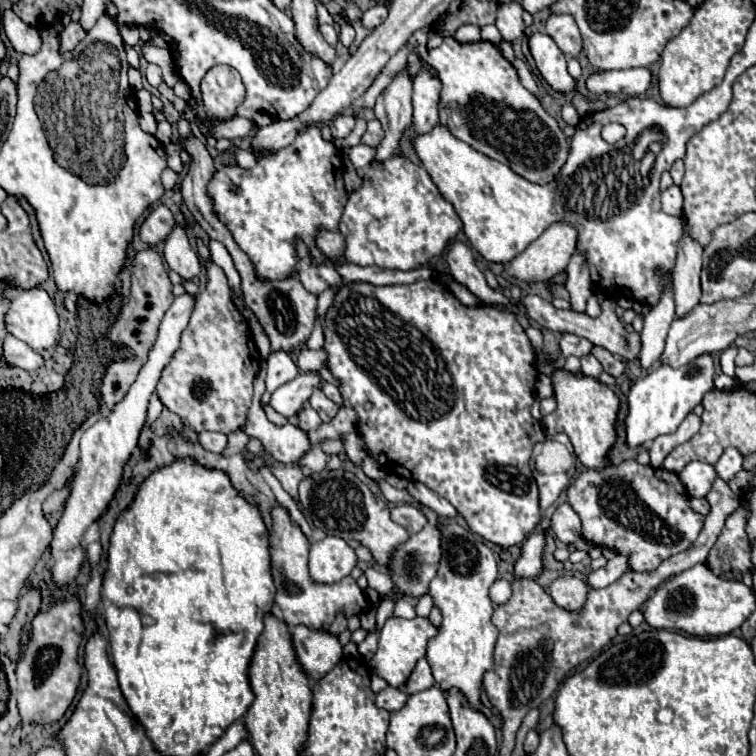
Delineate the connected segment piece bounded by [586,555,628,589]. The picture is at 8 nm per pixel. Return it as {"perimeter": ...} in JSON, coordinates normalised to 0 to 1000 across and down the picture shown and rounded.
{"perimeter":[[[815,734],[815,737],[810,737],[810,739],[804,739],[804,745],[802,745],[796,753],[783,755],[783,758],[778,761],[775,771],[778,771],[778,776],[783,776],[783,779],[804,776],[807,771],[812,771],[812,769],[815,769],[823,758],[828,758],[828,755],[831,755],[831,739]]]}

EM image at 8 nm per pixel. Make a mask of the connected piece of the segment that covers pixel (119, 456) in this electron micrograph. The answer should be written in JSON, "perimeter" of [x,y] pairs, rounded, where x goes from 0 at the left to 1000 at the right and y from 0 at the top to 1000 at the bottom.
{"perimeter":[[[243,388],[243,390],[230,396],[230,401],[225,403],[225,409],[220,411],[220,417],[214,422],[209,448],[206,448],[204,459],[198,462],[196,478],[185,488],[183,501],[172,512],[169,522],[148,541],[148,546],[140,554],[127,557],[108,575],[103,628],[98,634],[93,660],[87,663],[85,679],[77,689],[77,700],[71,700],[71,713],[66,718],[66,731],[69,731],[66,758],[69,758],[69,769],[74,771],[74,776],[87,776],[87,774],[98,771],[98,766],[106,758],[106,747],[111,745],[111,737],[114,737],[114,726],[108,724],[108,710],[111,710],[114,700],[124,689],[130,689],[132,681],[140,676],[143,665],[148,663],[148,657],[151,657],[151,652],[161,636],[164,615],[172,607],[172,602],[180,597],[180,589],[183,589],[183,575],[185,575],[185,567],[188,567],[190,554],[193,554],[198,522],[201,522],[201,517],[212,501],[214,488],[220,485],[220,480],[228,475],[228,467],[238,456],[238,440],[249,430],[249,422],[257,411],[257,401],[259,401],[259,393],[254,388]]]}

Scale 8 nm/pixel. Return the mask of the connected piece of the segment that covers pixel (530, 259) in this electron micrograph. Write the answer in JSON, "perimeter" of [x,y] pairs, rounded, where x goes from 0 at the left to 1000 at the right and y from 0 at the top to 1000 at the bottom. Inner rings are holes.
{"perimeter":[[[730,295],[693,335],[677,343],[672,361],[688,372],[725,372],[749,356],[757,335],[762,335],[765,306],[751,295]]]}

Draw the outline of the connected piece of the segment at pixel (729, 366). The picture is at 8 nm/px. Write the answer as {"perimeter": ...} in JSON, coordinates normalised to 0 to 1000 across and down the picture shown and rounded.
{"perimeter":[[[963,459],[955,464],[952,470],[952,485],[955,485],[955,493],[960,496],[968,496],[971,499],[971,472],[974,472],[974,459]]]}

